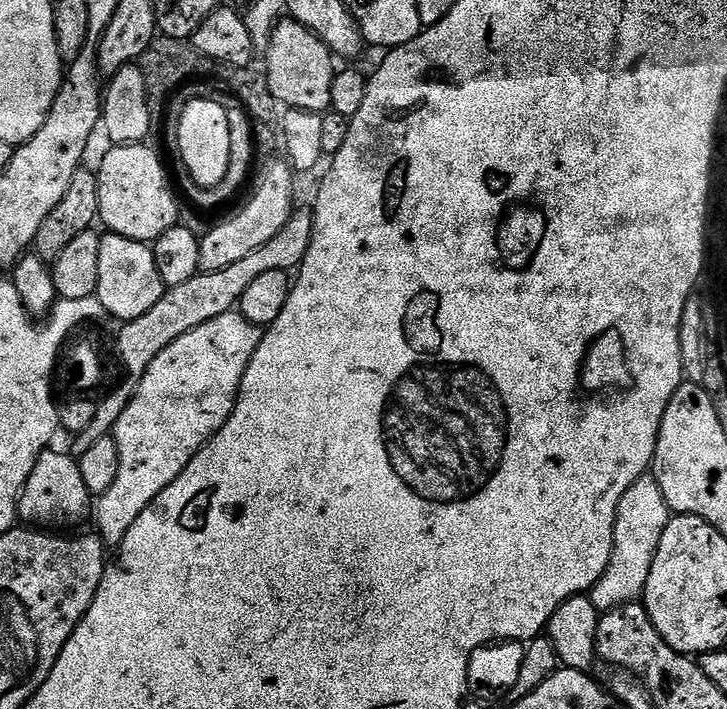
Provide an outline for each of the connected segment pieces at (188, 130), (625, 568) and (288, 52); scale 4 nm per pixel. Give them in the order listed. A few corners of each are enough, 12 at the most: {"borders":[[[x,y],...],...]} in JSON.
{"borders":[[[192,98],[176,144],[187,179],[213,188],[230,166],[228,108]],[[651,474],[622,494],[597,613],[643,597],[670,509]],[[281,21],[264,55],[287,109],[331,107],[334,54],[312,31]]]}

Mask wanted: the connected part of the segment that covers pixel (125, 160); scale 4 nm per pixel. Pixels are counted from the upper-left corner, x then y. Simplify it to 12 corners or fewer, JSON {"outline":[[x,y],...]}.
{"outline":[[143,144],[109,147],[99,223],[154,242],[177,227],[164,164]]}

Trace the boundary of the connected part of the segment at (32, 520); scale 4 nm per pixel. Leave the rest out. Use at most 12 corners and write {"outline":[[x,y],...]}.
{"outline":[[41,452],[18,501],[25,525],[64,530],[94,498],[79,463]]}

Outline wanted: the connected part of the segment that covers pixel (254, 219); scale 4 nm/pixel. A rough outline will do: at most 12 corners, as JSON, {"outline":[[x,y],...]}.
{"outline":[[287,163],[200,241],[203,271],[226,270],[266,246],[291,218]]}

